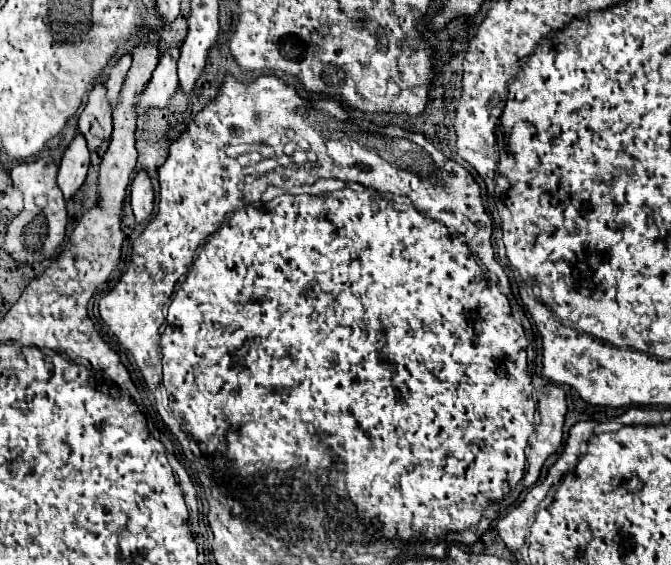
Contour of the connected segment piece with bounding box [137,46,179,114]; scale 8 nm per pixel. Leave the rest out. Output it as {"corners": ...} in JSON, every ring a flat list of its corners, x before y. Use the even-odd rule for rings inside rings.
{"corners":[[171,46,165,50,161,56,151,82,147,84,145,92,139,96,139,106,137,114,147,112,149,108,165,108,169,98,175,94,179,88,179,78,177,78,177,58,179,58,179,46]]}

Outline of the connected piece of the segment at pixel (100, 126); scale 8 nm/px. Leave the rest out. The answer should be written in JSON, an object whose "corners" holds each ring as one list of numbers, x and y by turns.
{"corners":[[95,84,89,92,85,110,79,116,79,130,87,138,89,150,95,150,101,142,111,138,111,112,113,108,105,96,105,84]]}

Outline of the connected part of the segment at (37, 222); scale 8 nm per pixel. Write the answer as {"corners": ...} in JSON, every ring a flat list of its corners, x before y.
{"corners":[[39,158,33,162,17,162,11,166,11,176,23,192,23,210,11,220,5,236,5,250,21,264,39,264,53,258,61,246,67,228,65,200,57,186,57,162,53,158]]}

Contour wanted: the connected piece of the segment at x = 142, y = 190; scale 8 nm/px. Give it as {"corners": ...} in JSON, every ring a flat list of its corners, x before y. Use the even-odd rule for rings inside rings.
{"corners":[[145,170,137,172,137,176,131,182,131,206,133,206,135,220,139,224,149,220,149,216,153,214,153,186]]}

